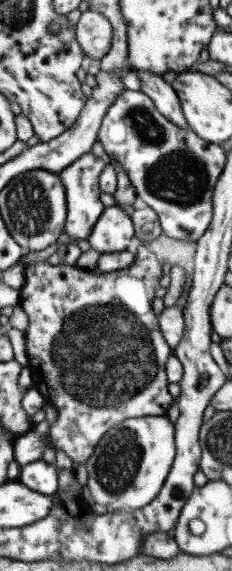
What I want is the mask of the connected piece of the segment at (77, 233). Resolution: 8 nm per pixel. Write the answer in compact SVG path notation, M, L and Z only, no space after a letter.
M88 151L57 173L65 192L66 220L64 233L71 239L87 240L87 237L91 234L91 228L94 227L97 218L103 211L104 206L99 196L101 191L98 188L98 177L105 164L107 164L105 158L95 158Z

